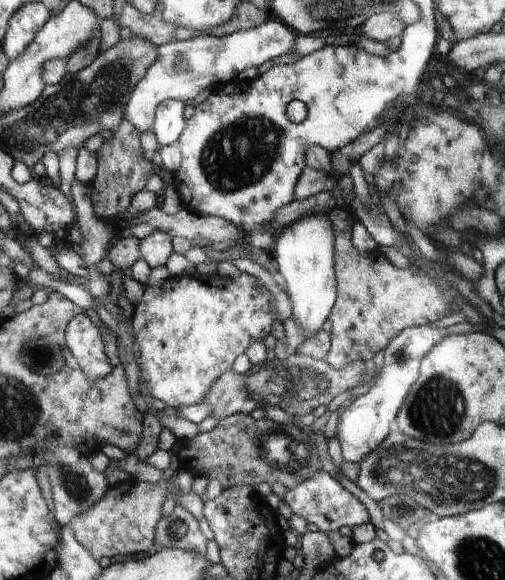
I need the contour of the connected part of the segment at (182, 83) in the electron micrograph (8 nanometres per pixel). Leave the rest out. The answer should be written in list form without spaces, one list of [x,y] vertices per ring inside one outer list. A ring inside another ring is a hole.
[[[269,21],[258,27],[240,30],[230,35],[216,37],[212,34],[197,34],[190,39],[174,40],[158,49],[158,61],[154,69],[146,73],[146,81],[134,89],[132,97],[123,104],[125,121],[133,122],[139,130],[153,131],[156,111],[165,100],[173,99],[191,103],[214,84],[220,86],[236,80],[238,73],[248,67],[260,67],[268,61],[292,53],[298,35],[280,21]]]

